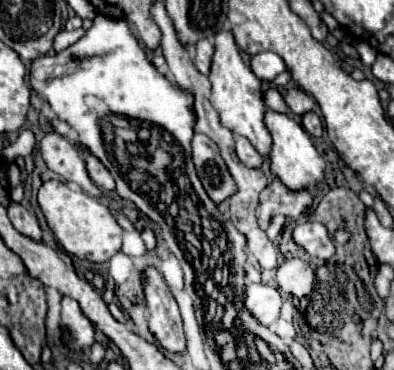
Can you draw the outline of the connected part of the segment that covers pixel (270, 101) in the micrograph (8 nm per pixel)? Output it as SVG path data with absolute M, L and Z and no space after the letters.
M269 87L269 89L265 89L265 93L263 93L263 101L265 101L265 105L267 105L269 109L279 111L279 113L287 113L287 105L285 105L285 101L283 101L283 97L281 97L281 93L279 93L277 87Z

